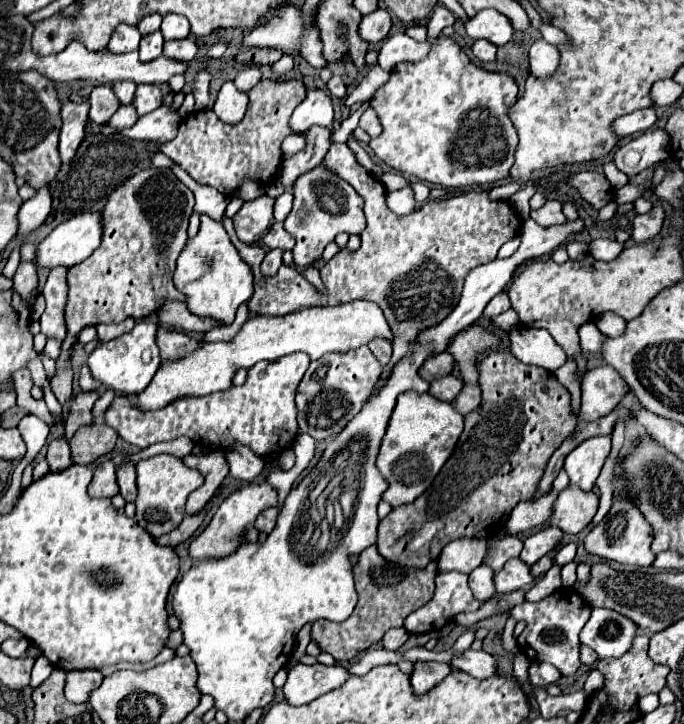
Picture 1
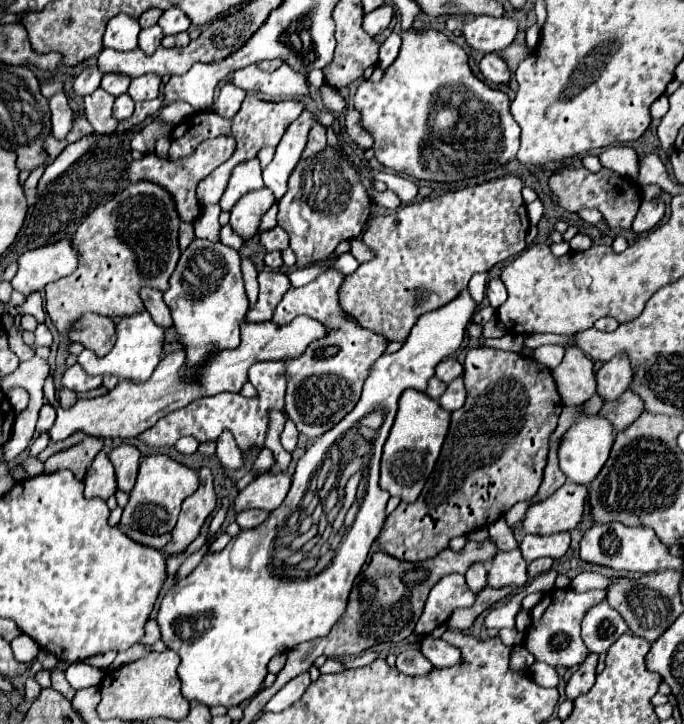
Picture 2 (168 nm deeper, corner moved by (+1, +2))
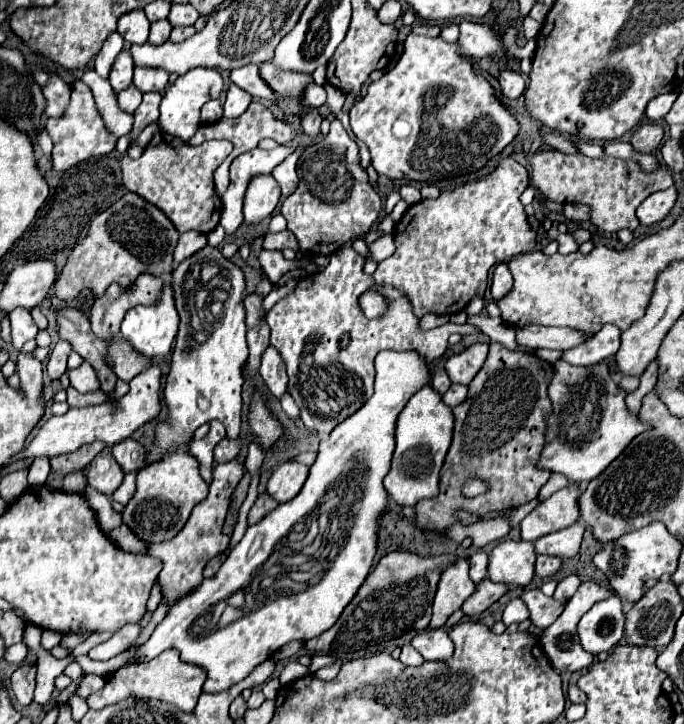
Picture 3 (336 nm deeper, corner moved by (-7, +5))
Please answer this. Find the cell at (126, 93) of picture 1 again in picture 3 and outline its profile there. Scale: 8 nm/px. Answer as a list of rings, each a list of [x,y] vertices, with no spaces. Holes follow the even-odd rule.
[[[127,47],[119,53],[115,65],[111,67],[109,81],[111,81],[111,87],[115,89],[115,93],[127,89],[133,83],[133,59],[131,59]]]

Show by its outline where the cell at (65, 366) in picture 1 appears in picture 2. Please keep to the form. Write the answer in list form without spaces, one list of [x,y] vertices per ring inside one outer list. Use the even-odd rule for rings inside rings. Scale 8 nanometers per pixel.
[[[151,182],[129,184],[107,204],[95,208],[73,234],[73,246],[79,252],[75,272],[45,288],[45,310],[59,334],[67,336],[67,326],[87,312],[123,318],[143,310],[137,294],[143,286],[165,292],[181,254],[177,244],[179,224],[171,196]]]

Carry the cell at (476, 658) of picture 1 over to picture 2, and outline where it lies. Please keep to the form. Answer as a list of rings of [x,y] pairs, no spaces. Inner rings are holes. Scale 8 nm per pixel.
[[[425,636],[419,644],[419,650],[423,652],[423,656],[427,656],[427,660],[431,660],[431,664],[435,668],[447,668],[447,666],[455,666],[459,664],[461,656],[459,650],[451,644],[447,644],[441,638],[433,638],[433,636]]]

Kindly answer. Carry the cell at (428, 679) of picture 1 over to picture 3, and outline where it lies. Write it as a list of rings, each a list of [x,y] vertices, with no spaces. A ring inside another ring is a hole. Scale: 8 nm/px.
[[[411,645],[401,647],[401,663],[409,665],[409,667],[419,667],[425,663],[425,659],[421,657],[421,653],[417,649],[411,649]]]

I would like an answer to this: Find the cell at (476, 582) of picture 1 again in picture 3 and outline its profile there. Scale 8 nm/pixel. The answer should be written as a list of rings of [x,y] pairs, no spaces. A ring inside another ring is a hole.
[[[477,551],[469,557],[469,563],[471,563],[471,579],[473,583],[479,583],[487,577],[487,565],[489,565],[489,555],[485,551]]]

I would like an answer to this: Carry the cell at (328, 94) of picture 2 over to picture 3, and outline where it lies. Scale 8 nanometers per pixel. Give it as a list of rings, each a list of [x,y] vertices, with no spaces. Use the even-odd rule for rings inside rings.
[[[331,121],[329,135],[305,149],[299,159],[299,187],[281,203],[287,229],[295,233],[299,249],[311,255],[331,255],[341,245],[365,235],[381,213],[381,197],[371,187],[367,171],[359,161],[359,147],[343,129],[341,121]]]

